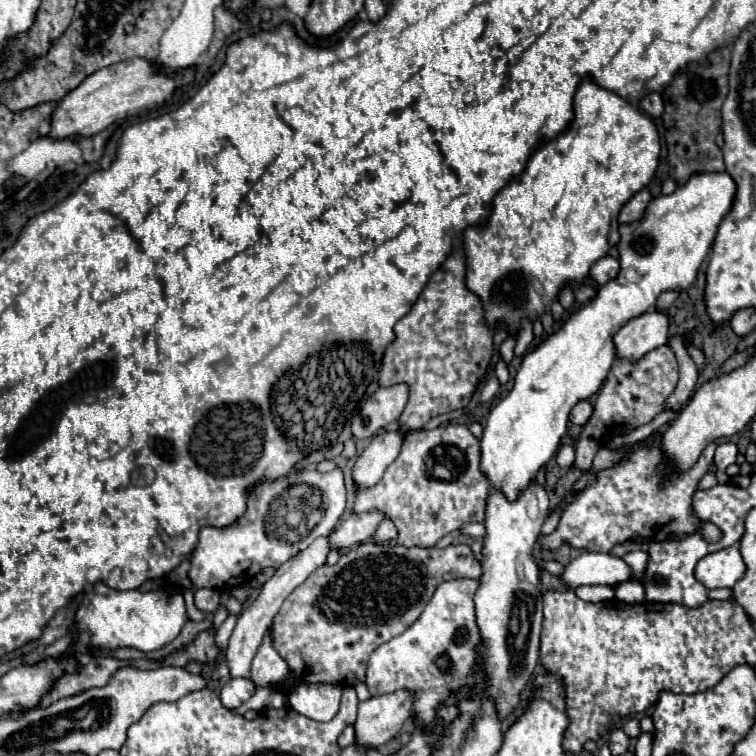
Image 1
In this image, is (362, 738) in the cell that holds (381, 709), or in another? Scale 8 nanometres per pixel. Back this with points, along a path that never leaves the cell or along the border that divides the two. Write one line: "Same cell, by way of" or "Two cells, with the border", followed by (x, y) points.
Same cell, by way of (384, 712)

